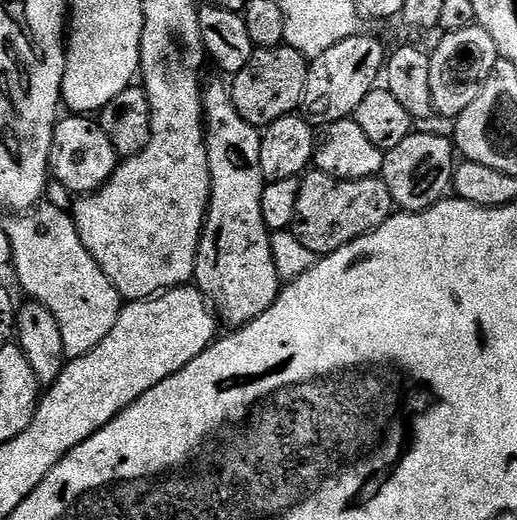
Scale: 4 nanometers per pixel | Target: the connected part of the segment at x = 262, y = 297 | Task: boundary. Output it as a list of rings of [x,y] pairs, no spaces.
[[[207,83],[204,104],[210,205],[198,243],[193,283],[216,309],[221,323],[223,320],[227,329],[233,330],[260,318],[264,310],[274,305],[280,291],[270,245],[272,233],[266,227],[264,214],[260,211],[260,198],[268,183],[260,166],[262,132],[240,118],[225,83]]]

